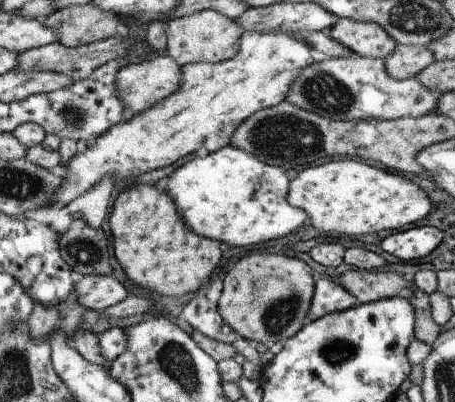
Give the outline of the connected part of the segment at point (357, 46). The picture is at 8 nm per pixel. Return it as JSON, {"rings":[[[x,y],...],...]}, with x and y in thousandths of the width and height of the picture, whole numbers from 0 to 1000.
{"rings":[[[743,45],[719,85],[776,132],[804,144],[846,147],[873,112],[835,62],[771,45]]]}

